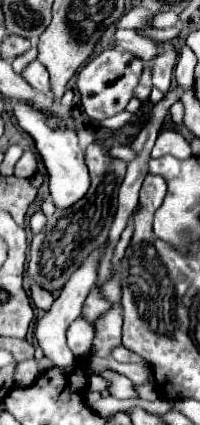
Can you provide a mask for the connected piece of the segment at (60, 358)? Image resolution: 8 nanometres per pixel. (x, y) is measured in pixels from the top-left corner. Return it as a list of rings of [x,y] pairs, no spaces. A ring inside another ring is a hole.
[[[99,248],[97,252],[93,252],[83,264],[81,270],[77,270],[77,274],[73,274],[73,278],[69,278],[69,282],[65,284],[65,288],[61,290],[59,298],[53,302],[53,306],[45,312],[45,316],[41,320],[35,322],[35,338],[37,338],[37,346],[43,350],[43,356],[49,358],[53,362],[53,366],[69,366],[69,362],[73,362],[73,352],[67,348],[65,342],[65,330],[69,328],[69,324],[79,318],[81,314],[81,302],[85,298],[85,294],[89,294],[89,286],[93,286],[93,282],[97,280],[97,262],[99,256],[103,254],[103,248]]]

